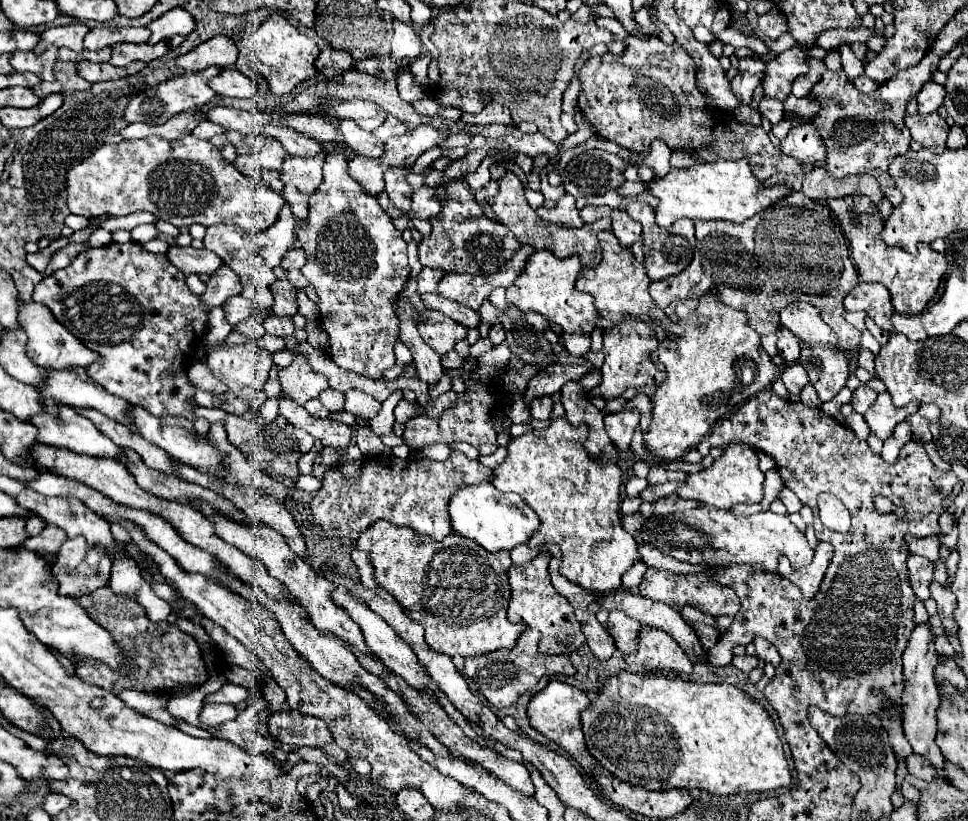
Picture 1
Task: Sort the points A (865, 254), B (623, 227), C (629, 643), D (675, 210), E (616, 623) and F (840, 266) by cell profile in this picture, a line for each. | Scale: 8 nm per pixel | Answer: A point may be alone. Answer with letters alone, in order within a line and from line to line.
A
B
C E
D
F

